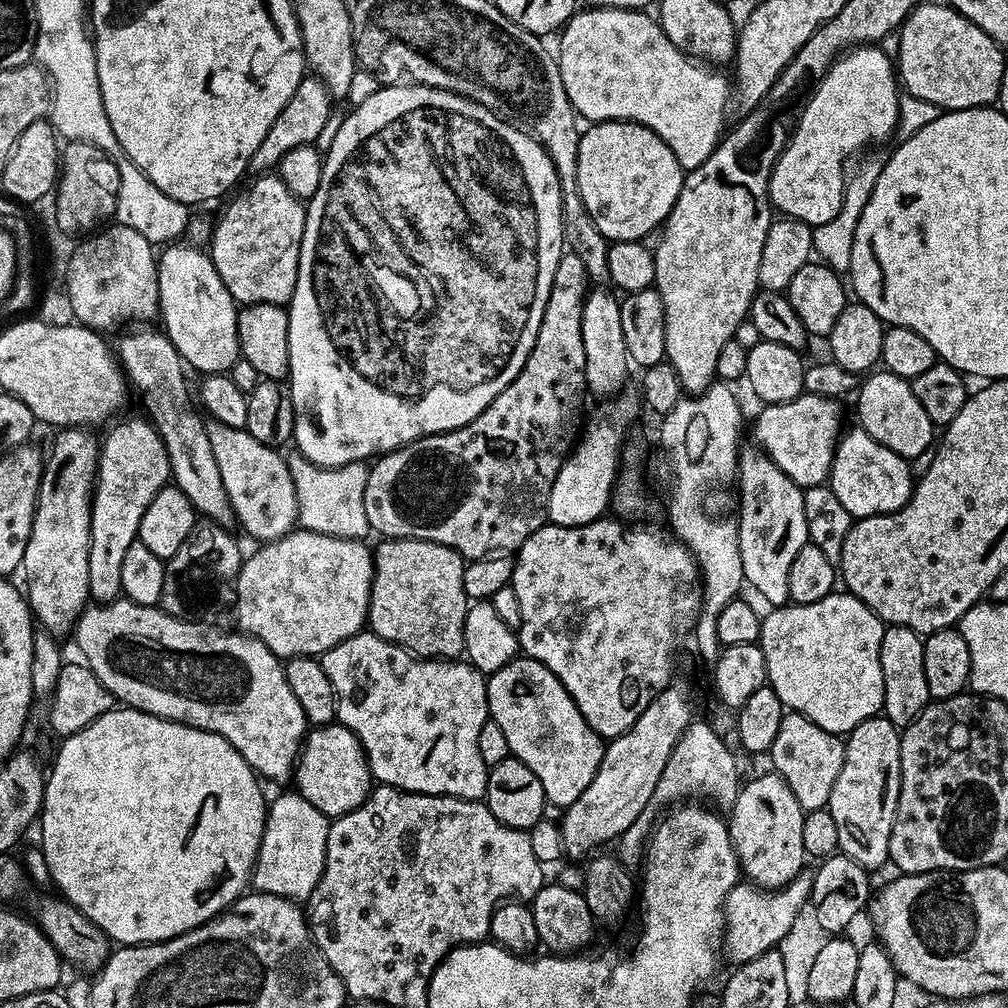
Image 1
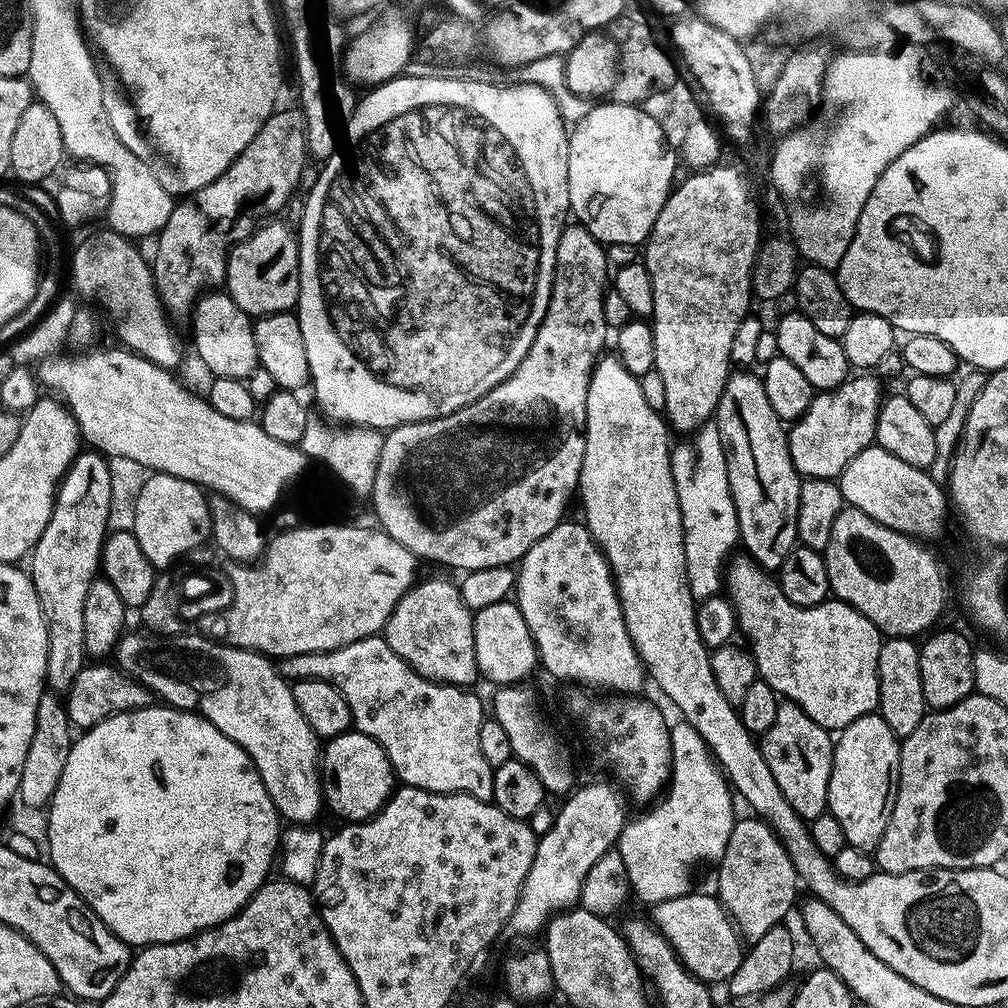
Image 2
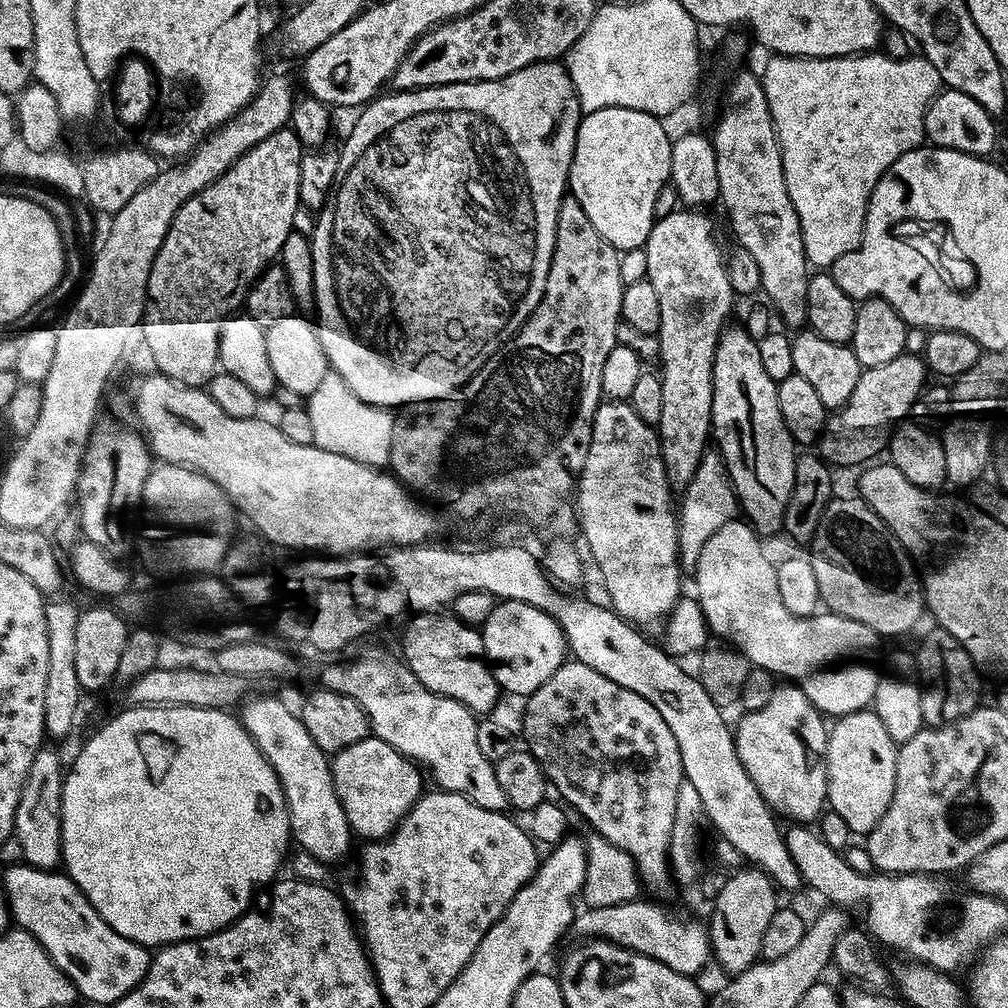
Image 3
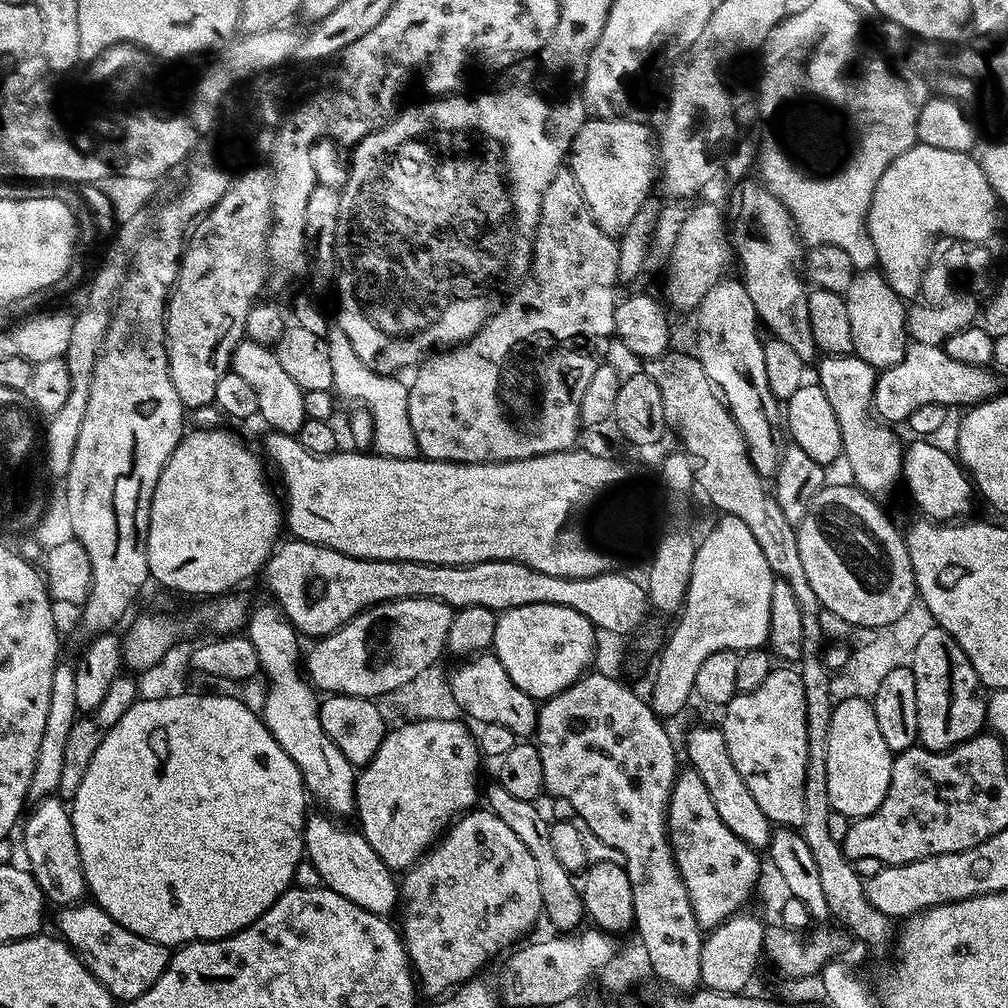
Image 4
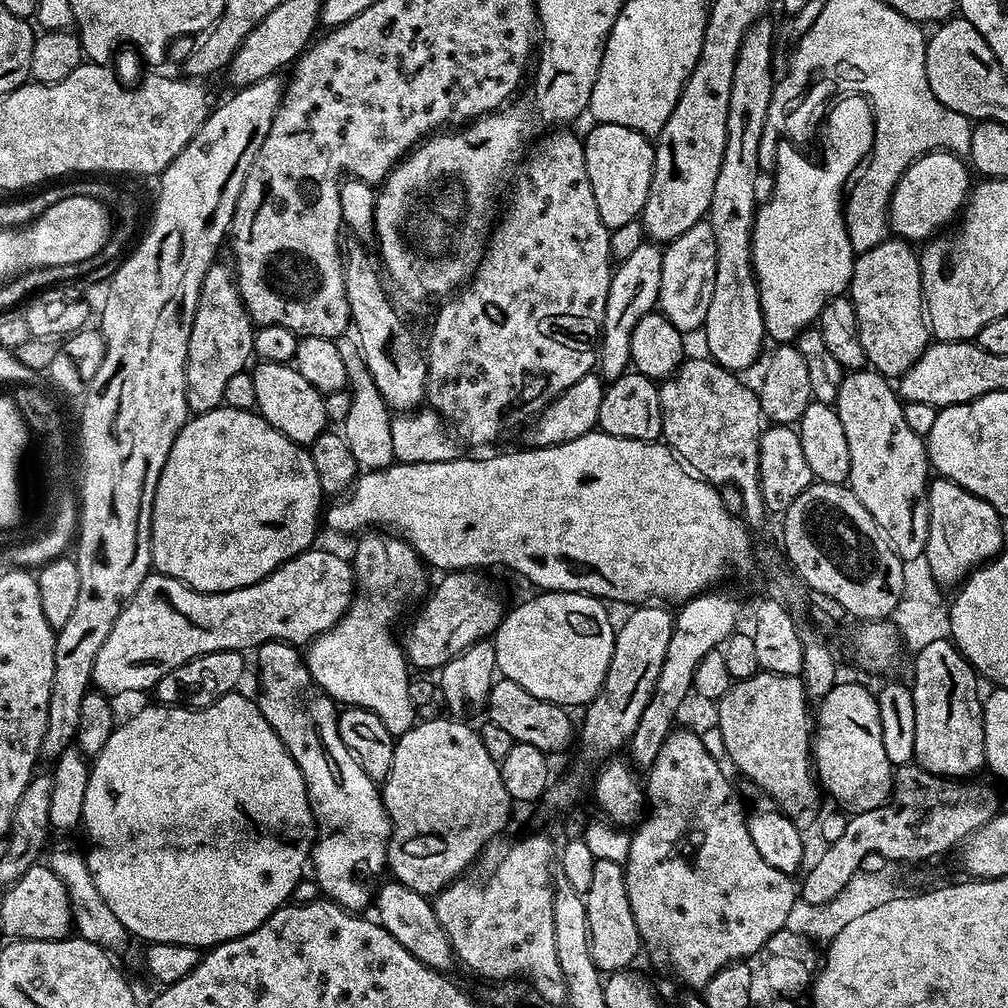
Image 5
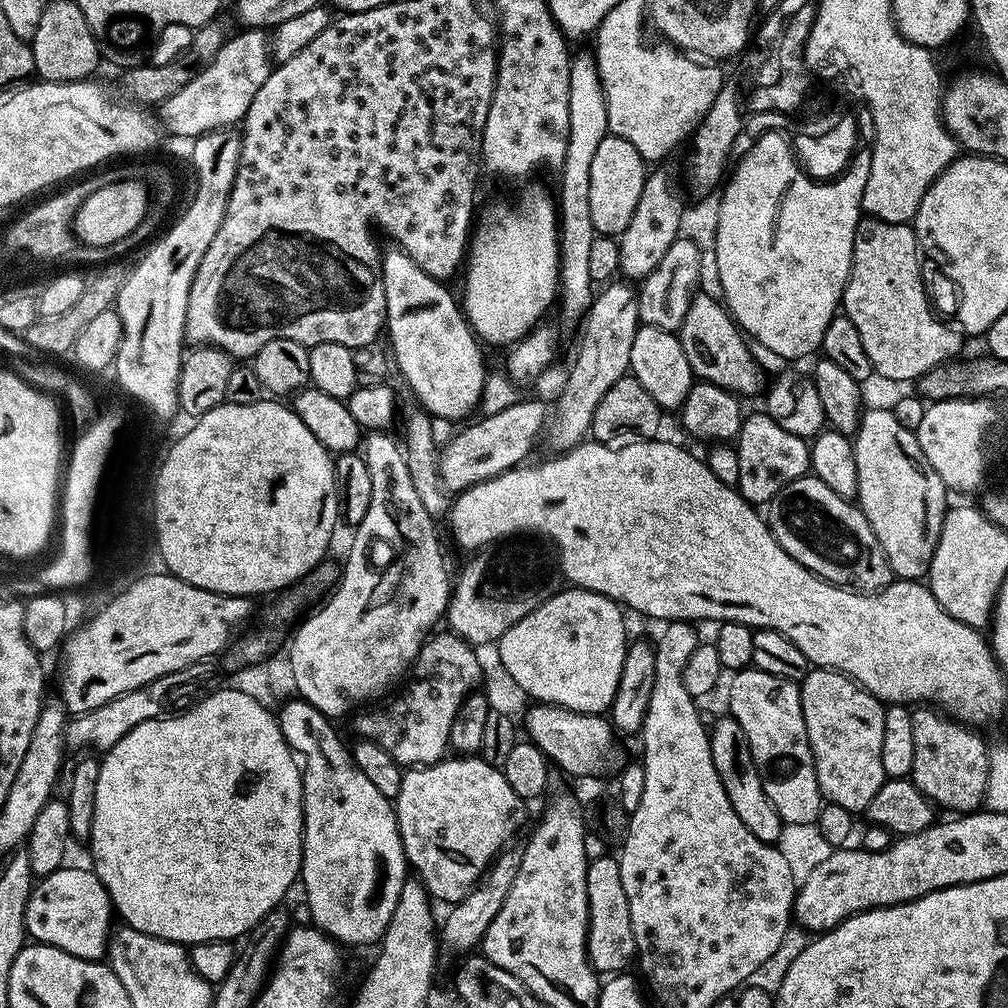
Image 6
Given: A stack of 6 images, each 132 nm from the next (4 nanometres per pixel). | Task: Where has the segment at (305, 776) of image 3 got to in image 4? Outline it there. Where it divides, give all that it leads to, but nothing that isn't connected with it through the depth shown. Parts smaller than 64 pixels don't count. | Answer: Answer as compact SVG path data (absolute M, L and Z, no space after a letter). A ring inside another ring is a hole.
M320 814L324 816L309 815L304 821L304 851L306 860L313 864L321 875L321 885L323 887L334 890L338 894L342 894L342 898L346 898L350 902L354 902L354 906L362 906L362 910L370 910L370 914L391 917L391 912L397 911L400 904L400 885L393 869L386 866L386 862L382 862L382 858L378 858L378 854L374 854L374 850L370 846L370 842L366 842L363 832L355 827L343 828L339 819L333 818L328 814Z

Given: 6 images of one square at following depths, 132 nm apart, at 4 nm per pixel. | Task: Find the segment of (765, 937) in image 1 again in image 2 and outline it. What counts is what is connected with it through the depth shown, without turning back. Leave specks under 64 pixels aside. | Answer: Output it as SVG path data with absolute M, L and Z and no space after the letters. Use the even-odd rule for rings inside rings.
M691 890L685 896L669 898L651 905L650 921L676 952L688 971L709 986L727 982L738 970L746 951L742 937L728 911L715 895Z

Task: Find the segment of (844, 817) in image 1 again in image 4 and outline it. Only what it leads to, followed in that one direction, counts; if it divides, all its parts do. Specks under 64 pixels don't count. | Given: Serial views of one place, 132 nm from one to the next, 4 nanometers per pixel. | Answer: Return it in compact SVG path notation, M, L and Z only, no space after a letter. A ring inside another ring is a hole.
M858 697L839 701L832 709L826 742L826 790L830 790L832 811L850 818L874 814L886 798L893 759L894 753L882 739L882 730L878 730L871 703Z

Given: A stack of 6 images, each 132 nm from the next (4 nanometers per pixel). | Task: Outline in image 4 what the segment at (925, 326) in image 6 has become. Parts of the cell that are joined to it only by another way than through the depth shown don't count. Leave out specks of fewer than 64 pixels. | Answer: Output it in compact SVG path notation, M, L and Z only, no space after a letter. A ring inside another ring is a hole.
M880 270L861 271L846 293L846 299L850 310L850 331L854 334L852 352L855 356L877 370L902 362L904 351L910 343L909 309L904 308L905 301L892 288L892 282L887 275Z

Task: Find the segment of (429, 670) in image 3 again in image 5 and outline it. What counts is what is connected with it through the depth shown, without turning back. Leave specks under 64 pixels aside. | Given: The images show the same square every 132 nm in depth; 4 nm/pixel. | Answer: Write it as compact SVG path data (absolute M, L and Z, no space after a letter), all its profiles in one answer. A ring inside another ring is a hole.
M497 679L489 691L486 707L487 719L494 726L502 726L506 734L510 734L513 742L538 746L546 754L553 754L564 749L574 738L574 724L567 714L569 712L563 705L548 703L542 698L534 698L518 682Z

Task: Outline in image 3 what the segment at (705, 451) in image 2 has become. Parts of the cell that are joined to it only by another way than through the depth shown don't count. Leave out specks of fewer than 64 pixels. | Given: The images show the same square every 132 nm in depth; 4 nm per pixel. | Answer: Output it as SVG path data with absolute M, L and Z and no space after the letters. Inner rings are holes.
M709 450L704 453L698 470L694 470L694 478L682 490L678 500L678 527L676 530L676 547L680 567L684 570L695 569L698 554L702 554L702 546L710 542L710 538L726 522L737 519L738 501L736 491L732 489L732 482L728 478L728 471L724 469L724 459L719 451Z

